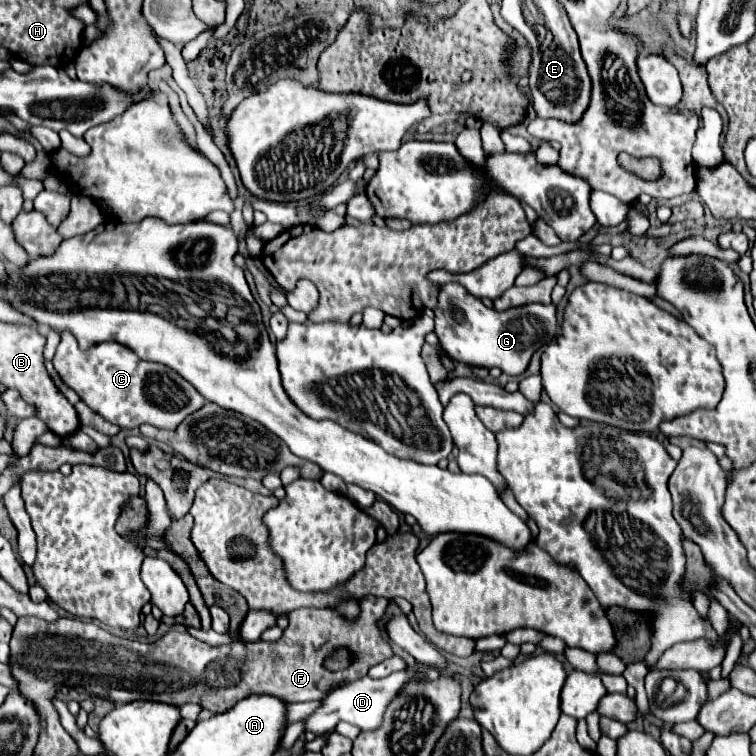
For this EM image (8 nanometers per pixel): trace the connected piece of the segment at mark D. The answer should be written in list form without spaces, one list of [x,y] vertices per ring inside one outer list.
[[[400,671],[400,673],[392,673],[392,675],[386,677],[386,679],[362,677],[360,681],[352,681],[352,683],[340,685],[340,687],[332,689],[332,693],[328,693],[328,695],[320,701],[320,707],[318,707],[310,717],[304,719],[304,727],[306,727],[306,731],[310,731],[310,733],[314,733],[314,735],[326,735],[326,733],[336,731],[336,725],[338,725],[340,721],[354,723],[354,725],[358,725],[362,731],[378,729],[388,701],[396,695],[396,689],[400,689],[400,685],[402,685],[404,681],[408,681],[408,679],[412,679],[412,677],[418,677],[418,675],[410,675],[410,673],[406,673],[406,671]]]

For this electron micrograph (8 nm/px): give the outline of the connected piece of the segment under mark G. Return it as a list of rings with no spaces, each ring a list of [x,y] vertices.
[[[446,283],[440,291],[440,301],[436,307],[436,335],[440,339],[442,349],[454,359],[460,361],[464,365],[472,365],[472,367],[500,367],[506,375],[522,375],[530,363],[532,353],[548,339],[548,333],[556,333],[556,307],[554,305],[540,305],[540,303],[532,303],[532,305],[522,305],[516,309],[508,309],[508,311],[494,311],[488,309],[480,299],[472,297],[460,283]]]

